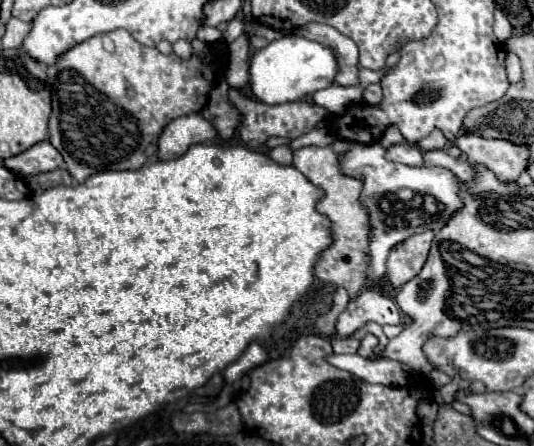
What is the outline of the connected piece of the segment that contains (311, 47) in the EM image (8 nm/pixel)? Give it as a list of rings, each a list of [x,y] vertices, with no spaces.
[[[299,35],[281,37],[277,41],[271,41],[267,47],[257,49],[249,65],[251,91],[259,101],[267,105],[289,103],[313,95],[315,91],[329,87],[333,83],[335,73],[337,73],[337,61],[333,53],[327,47]]]

